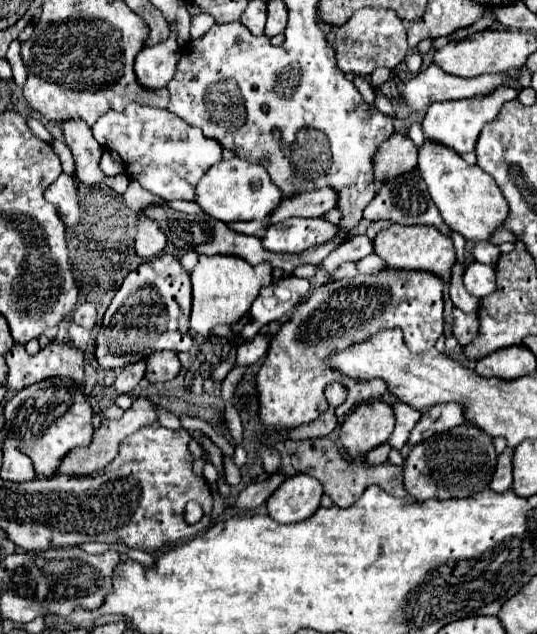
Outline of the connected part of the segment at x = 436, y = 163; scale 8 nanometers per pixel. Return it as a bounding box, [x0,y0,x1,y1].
[419,140,507,266]

